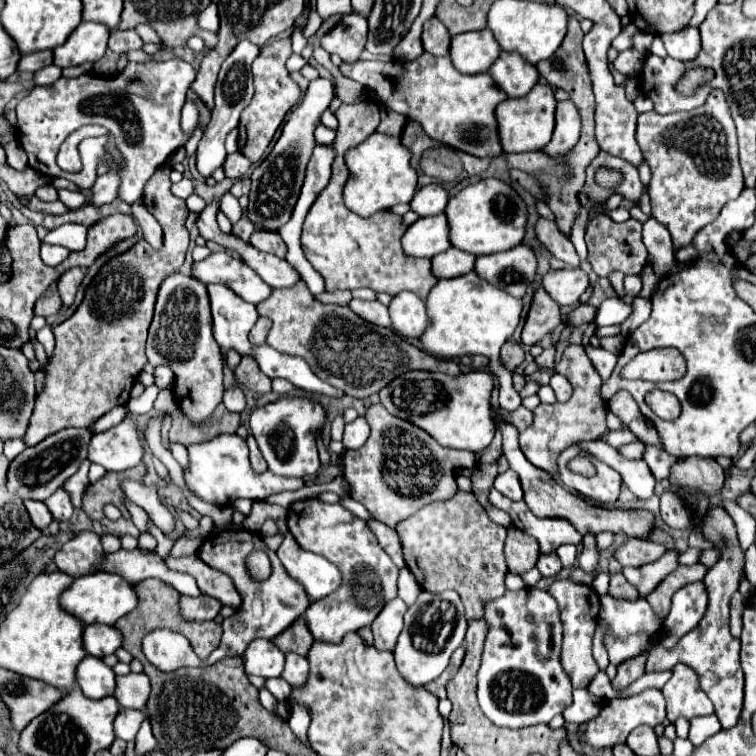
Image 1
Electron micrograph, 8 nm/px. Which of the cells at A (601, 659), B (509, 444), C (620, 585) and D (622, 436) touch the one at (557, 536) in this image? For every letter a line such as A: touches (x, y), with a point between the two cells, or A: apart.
A: apart
B: touches (552, 517)
C: apart
D: apart

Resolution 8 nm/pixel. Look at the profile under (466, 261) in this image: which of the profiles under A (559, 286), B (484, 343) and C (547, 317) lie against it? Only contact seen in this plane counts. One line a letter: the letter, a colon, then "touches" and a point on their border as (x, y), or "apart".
A: apart
B: touches (455, 276)
C: apart

